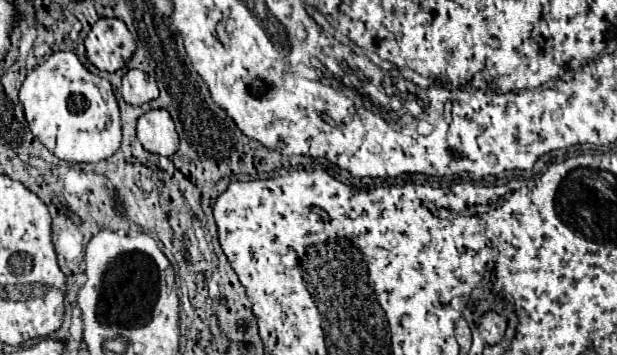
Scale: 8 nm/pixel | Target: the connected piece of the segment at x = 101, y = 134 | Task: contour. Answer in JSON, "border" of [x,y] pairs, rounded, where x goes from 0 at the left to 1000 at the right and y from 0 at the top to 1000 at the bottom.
{"border":[[[88,146],[71,180],[58,186],[36,231],[32,287],[39,299],[39,327],[49,372],[97,451],[162,456],[178,445],[194,411],[194,310],[182,259],[182,237],[172,220],[143,203],[120,146]]]}

